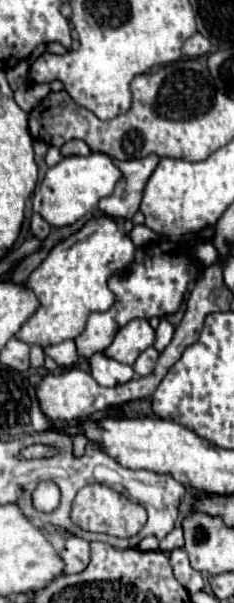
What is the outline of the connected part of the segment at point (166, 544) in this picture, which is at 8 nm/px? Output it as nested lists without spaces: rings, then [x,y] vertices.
[[[176,526],[166,538],[160,540],[160,550],[162,552],[172,552],[176,548],[182,548],[184,546],[184,536],[182,536],[182,528]]]

